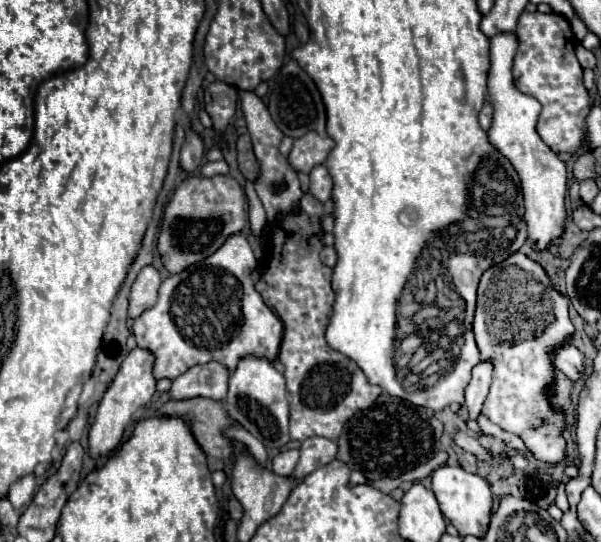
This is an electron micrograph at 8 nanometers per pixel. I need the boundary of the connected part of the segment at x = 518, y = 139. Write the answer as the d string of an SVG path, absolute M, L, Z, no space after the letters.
M501 33L491 37L491 69L489 69L489 95L493 101L493 125L489 129L491 145L511 161L519 179L525 199L525 223L529 233L529 243L537 253L543 253L551 247L555 239L561 239L569 225L569 213L565 207L567 195L567 169L565 163L541 141L535 131L535 123L541 111L539 101L525 93L519 93L513 85L511 65L517 49L515 33Z

